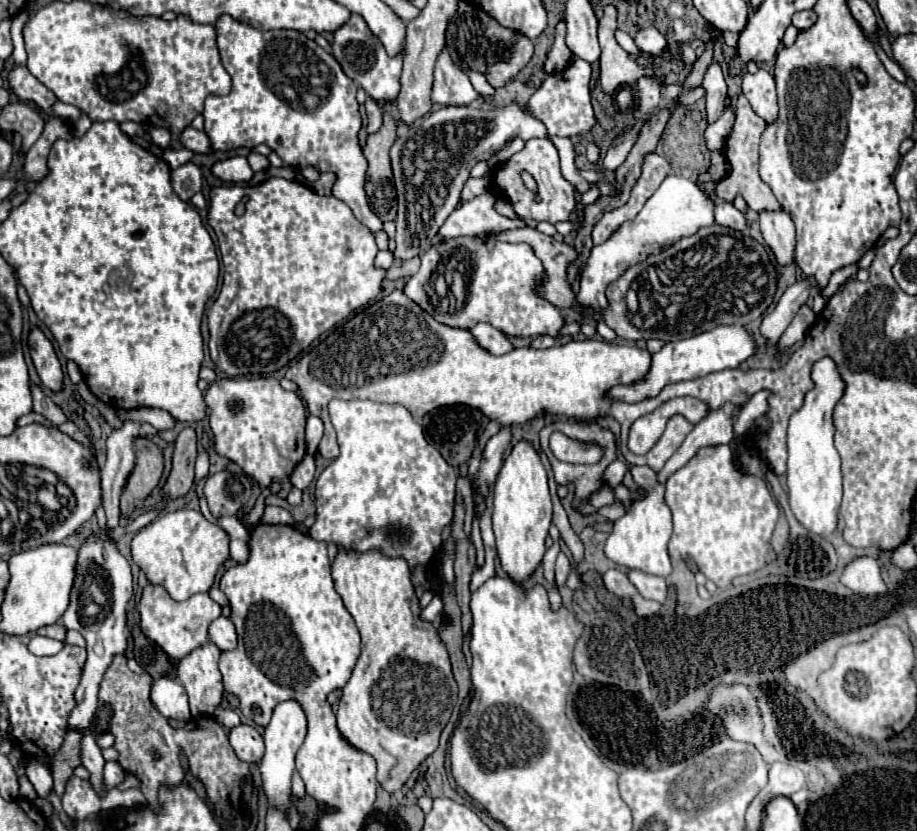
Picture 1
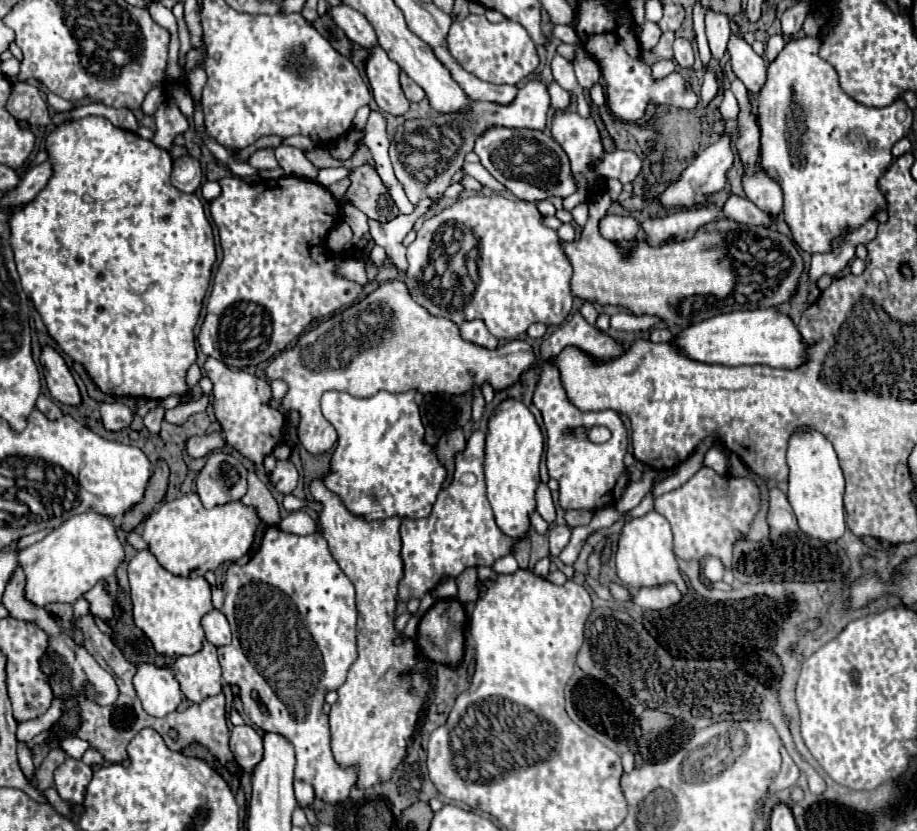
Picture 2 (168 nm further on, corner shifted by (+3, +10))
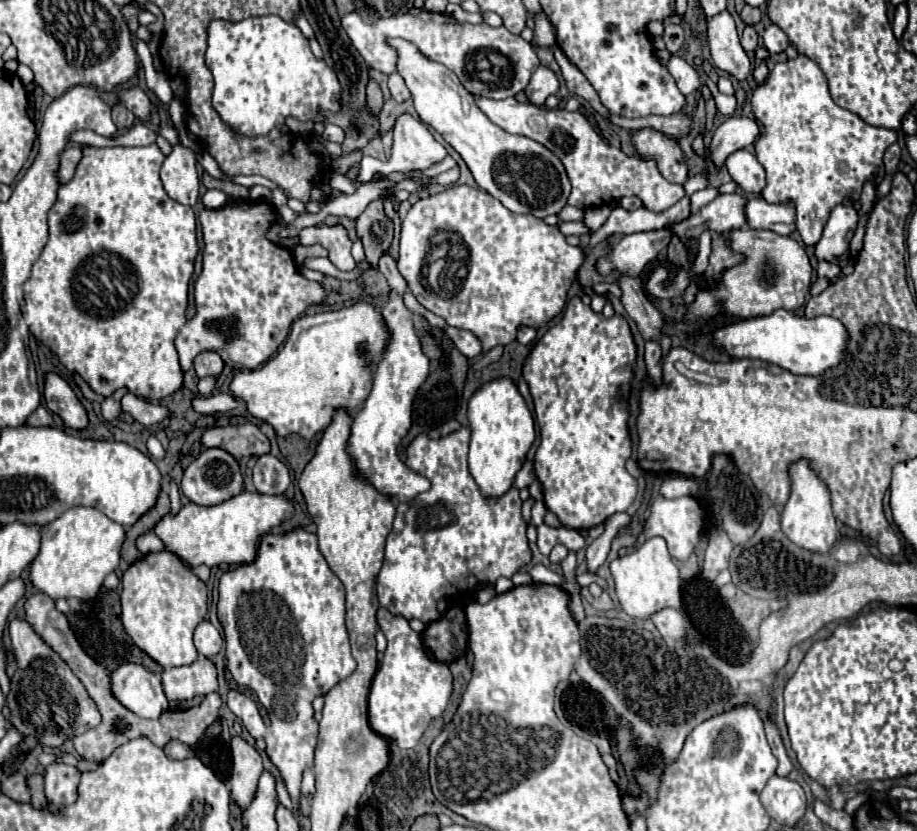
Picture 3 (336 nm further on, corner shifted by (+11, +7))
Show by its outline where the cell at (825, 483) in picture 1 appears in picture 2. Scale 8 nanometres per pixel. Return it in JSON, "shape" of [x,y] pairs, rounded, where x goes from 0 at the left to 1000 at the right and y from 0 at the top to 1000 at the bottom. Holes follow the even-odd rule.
{"shape":[[[871,515],[860,527],[858,558],[860,558],[858,597],[869,621],[871,635],[880,645],[902,652],[917,647],[921,640],[921,611],[919,611],[921,578],[908,534],[895,520],[889,520],[884,515]]]}

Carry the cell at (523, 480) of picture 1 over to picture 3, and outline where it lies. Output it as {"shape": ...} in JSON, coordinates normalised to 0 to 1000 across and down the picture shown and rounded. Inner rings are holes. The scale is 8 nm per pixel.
{"shape":[[[544,454],[525,463],[511,480],[509,502],[514,514],[511,567],[529,598],[544,598],[559,584],[562,569],[568,564],[573,548],[583,528],[581,499],[568,478],[564,463],[555,454]]]}

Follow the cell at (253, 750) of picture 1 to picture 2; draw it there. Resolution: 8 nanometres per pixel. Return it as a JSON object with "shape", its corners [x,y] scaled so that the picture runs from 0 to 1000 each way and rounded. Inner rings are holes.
{"shape":[[[269,871],[256,874],[252,878],[250,898],[261,922],[267,924],[269,929],[274,929],[287,912],[287,888],[276,874],[269,874]]]}

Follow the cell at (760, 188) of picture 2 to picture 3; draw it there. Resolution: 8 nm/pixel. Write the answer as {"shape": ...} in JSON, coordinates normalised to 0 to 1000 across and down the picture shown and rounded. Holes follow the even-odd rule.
{"shape":[[[806,179],[791,194],[795,211],[812,232],[830,232],[834,225],[834,206],[821,184]]]}

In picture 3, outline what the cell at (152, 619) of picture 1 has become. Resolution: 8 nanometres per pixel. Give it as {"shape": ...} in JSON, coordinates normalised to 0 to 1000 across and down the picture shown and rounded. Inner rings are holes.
{"shape":[[[173,663],[145,677],[132,697],[132,730],[138,764],[178,805],[208,800],[215,793],[210,759],[226,738],[226,706],[197,680],[195,670]]]}

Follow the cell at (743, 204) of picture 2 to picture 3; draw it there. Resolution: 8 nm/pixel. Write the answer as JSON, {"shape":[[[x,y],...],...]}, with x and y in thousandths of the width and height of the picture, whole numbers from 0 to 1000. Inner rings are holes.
{"shape":[[[832,237],[817,239],[812,249],[815,268],[819,276],[841,276],[850,283],[863,283],[867,273],[867,247],[858,244],[836,244]]]}

